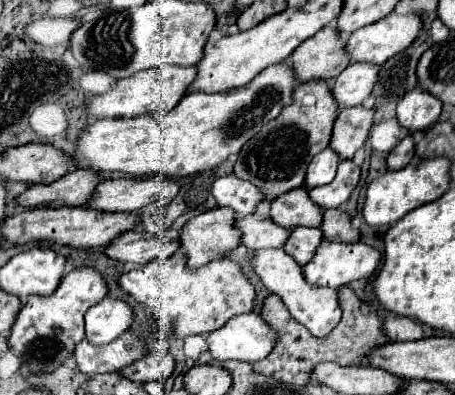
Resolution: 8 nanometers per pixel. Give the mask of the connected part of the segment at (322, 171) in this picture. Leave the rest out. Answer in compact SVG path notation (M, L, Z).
M330 148L322 150L320 154L316 154L312 158L302 186L306 190L312 190L314 186L324 186L324 184L332 182L336 176L336 168L338 168L338 154L332 152Z

